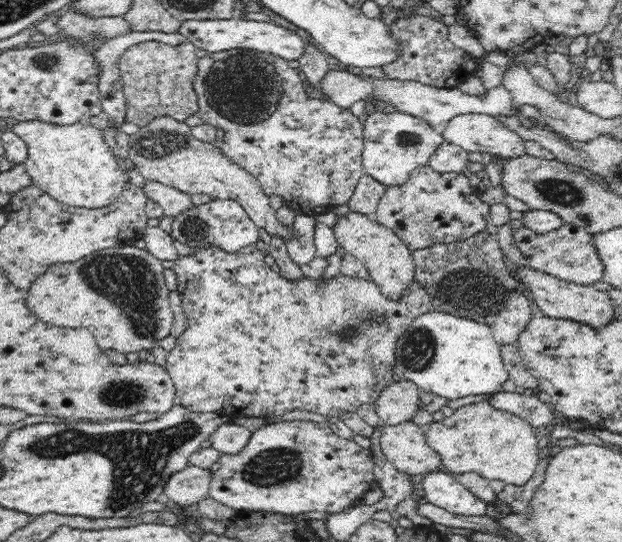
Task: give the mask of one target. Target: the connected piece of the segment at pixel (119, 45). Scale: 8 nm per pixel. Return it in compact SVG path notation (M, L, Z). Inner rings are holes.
M132 30L123 36L117 36L115 38L111 38L111 40L105 41L105 44L102 44L101 46L95 46L95 48L90 52L90 55L93 57L94 63L96 64L96 69L98 70L98 73L96 74L96 77L98 78L96 87L98 88L99 101L102 104L103 116L108 120L114 120L119 128L120 125L126 121L126 114L125 95L123 94L123 83L121 82L121 71L118 69L118 60L121 58L123 51L127 50L129 46L146 40L163 41L171 46L179 46L179 44L185 44L187 41L186 38L178 32L141 32Z

